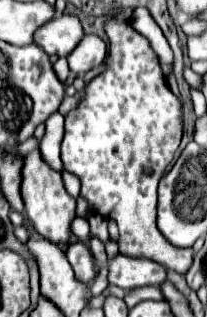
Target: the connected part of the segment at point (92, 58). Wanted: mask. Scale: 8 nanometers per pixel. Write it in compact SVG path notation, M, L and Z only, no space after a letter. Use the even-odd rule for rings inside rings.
M83 36L79 46L67 56L73 74L85 74L101 66L107 58L107 42L99 36Z

